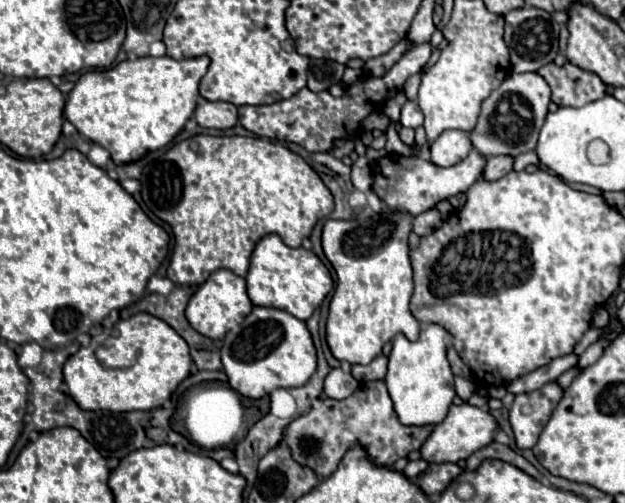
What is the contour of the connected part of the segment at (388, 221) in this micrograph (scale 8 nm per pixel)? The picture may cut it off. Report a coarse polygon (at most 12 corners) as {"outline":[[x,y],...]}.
{"outline":[[407,212],[327,220],[325,338],[369,364],[419,338]]}

